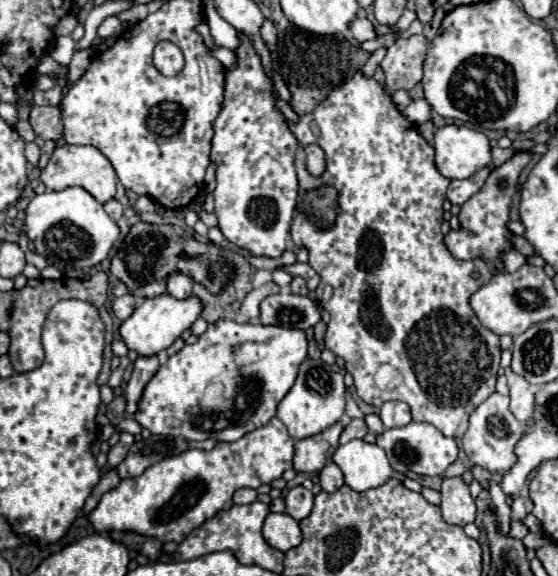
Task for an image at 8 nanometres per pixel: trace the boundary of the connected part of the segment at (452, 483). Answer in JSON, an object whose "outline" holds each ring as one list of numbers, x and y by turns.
{"outline":[[456,477,456,479,444,479,442,483,442,517,450,525,464,527,468,523,474,523,476,519,476,505,470,497,468,485]]}

